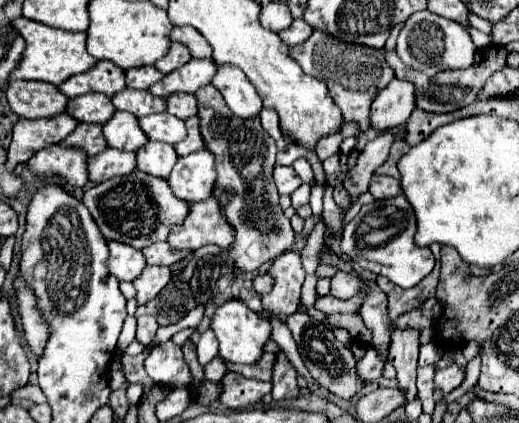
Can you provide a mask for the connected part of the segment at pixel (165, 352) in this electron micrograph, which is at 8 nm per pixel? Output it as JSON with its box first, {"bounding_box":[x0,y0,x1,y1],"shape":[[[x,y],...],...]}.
{"bounding_box":[144,341,192,387],"shape":[[[172,341],[156,345],[144,359],[144,369],[154,383],[182,387],[192,381],[188,363],[182,357],[182,347]]]}

